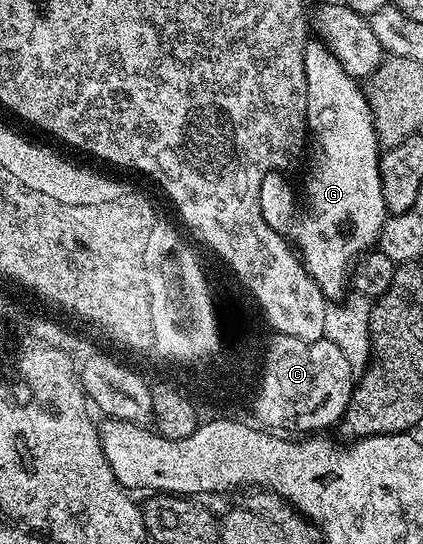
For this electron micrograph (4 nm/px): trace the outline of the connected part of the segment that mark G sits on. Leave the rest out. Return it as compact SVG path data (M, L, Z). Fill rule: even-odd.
M308 39L305 46L305 82L307 83L307 130L309 156L311 152L311 177L307 180L307 209L298 216L295 213L295 192L287 185L286 175L278 171L261 178L261 214L265 222L285 238L293 239L299 259L305 270L317 282L324 296L339 298L348 291L349 273L356 260L376 247L383 223L389 218L385 198L381 194L379 158L381 145L363 89L345 70L337 58L318 39Z

